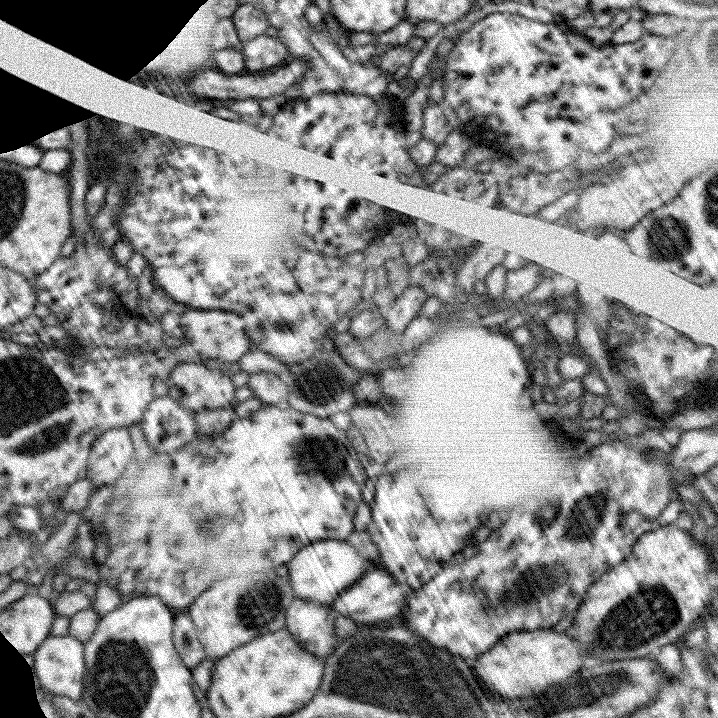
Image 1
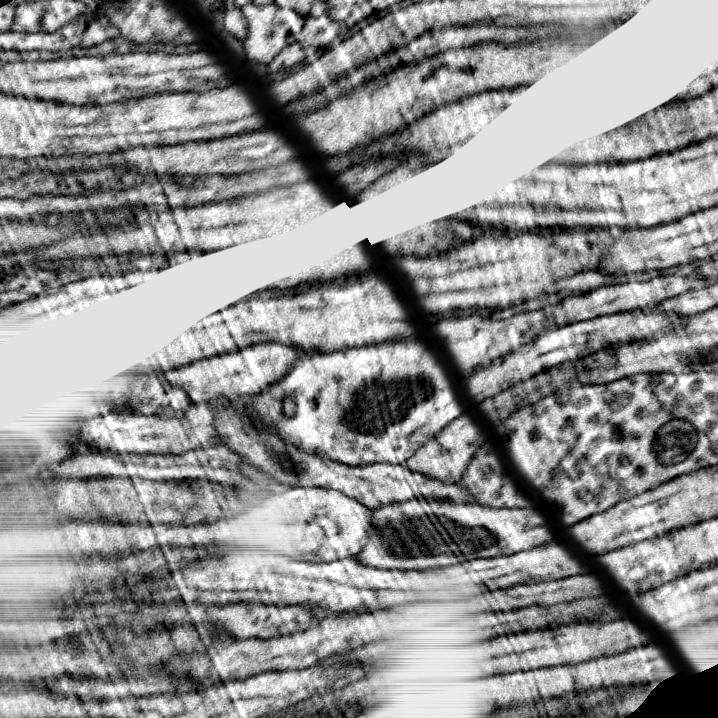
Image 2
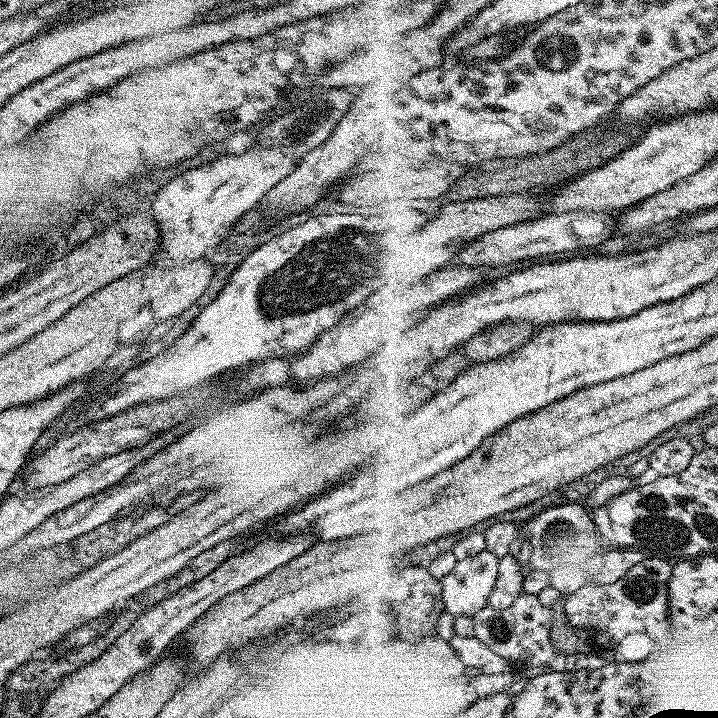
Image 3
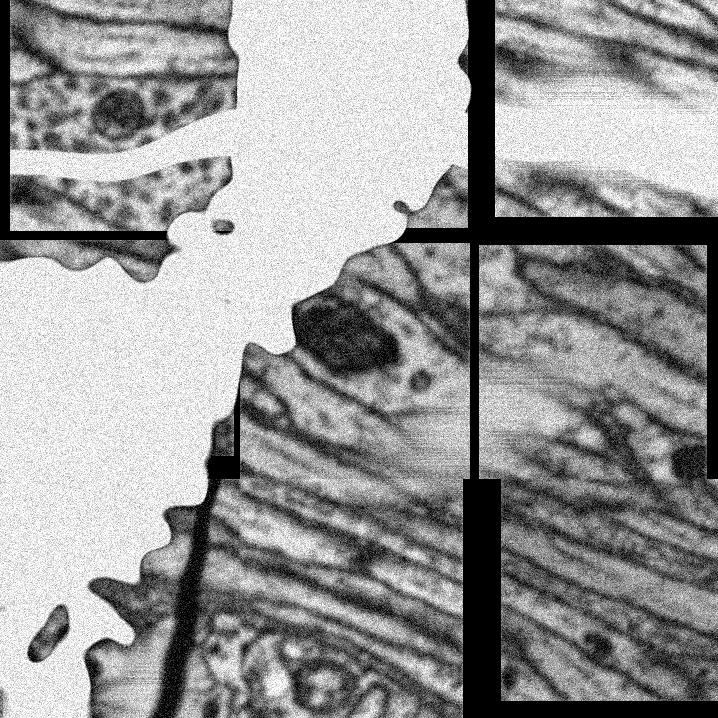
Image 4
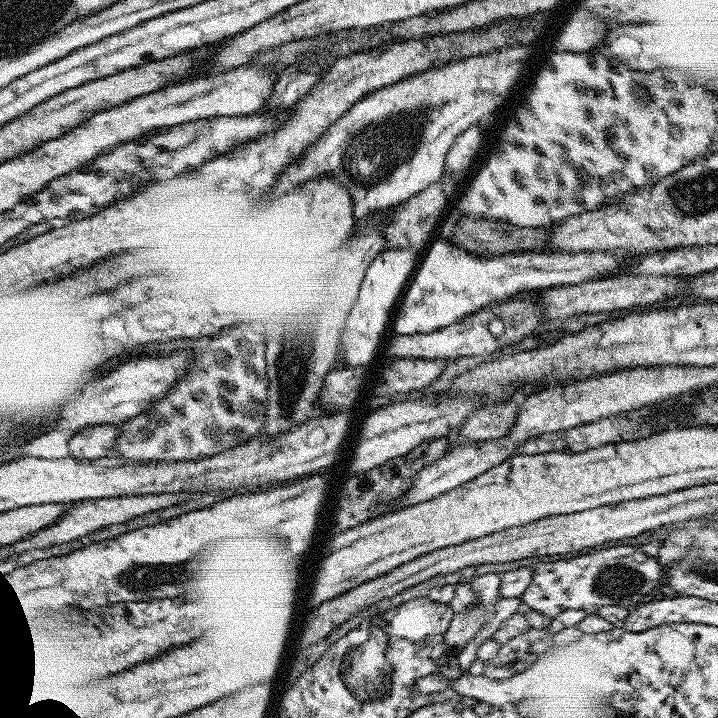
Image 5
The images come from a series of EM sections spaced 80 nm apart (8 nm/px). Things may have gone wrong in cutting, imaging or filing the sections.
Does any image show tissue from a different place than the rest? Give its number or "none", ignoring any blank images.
1

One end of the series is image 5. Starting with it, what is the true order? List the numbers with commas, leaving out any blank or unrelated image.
5, 2, 4, 3

